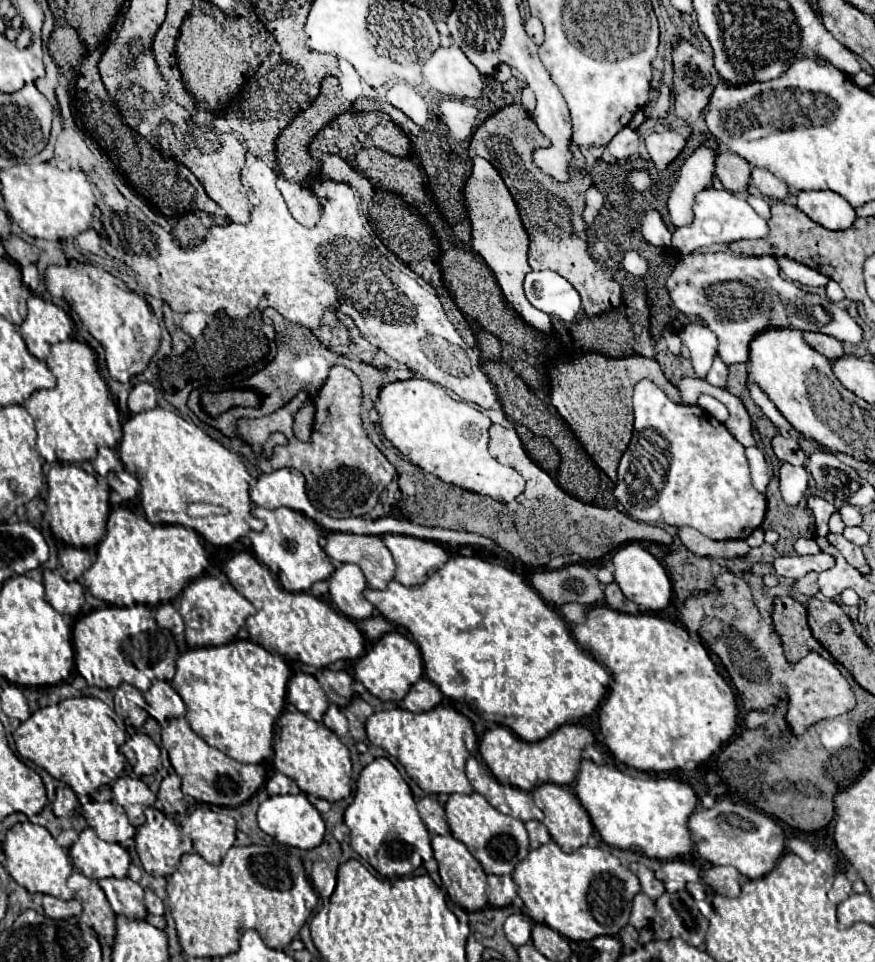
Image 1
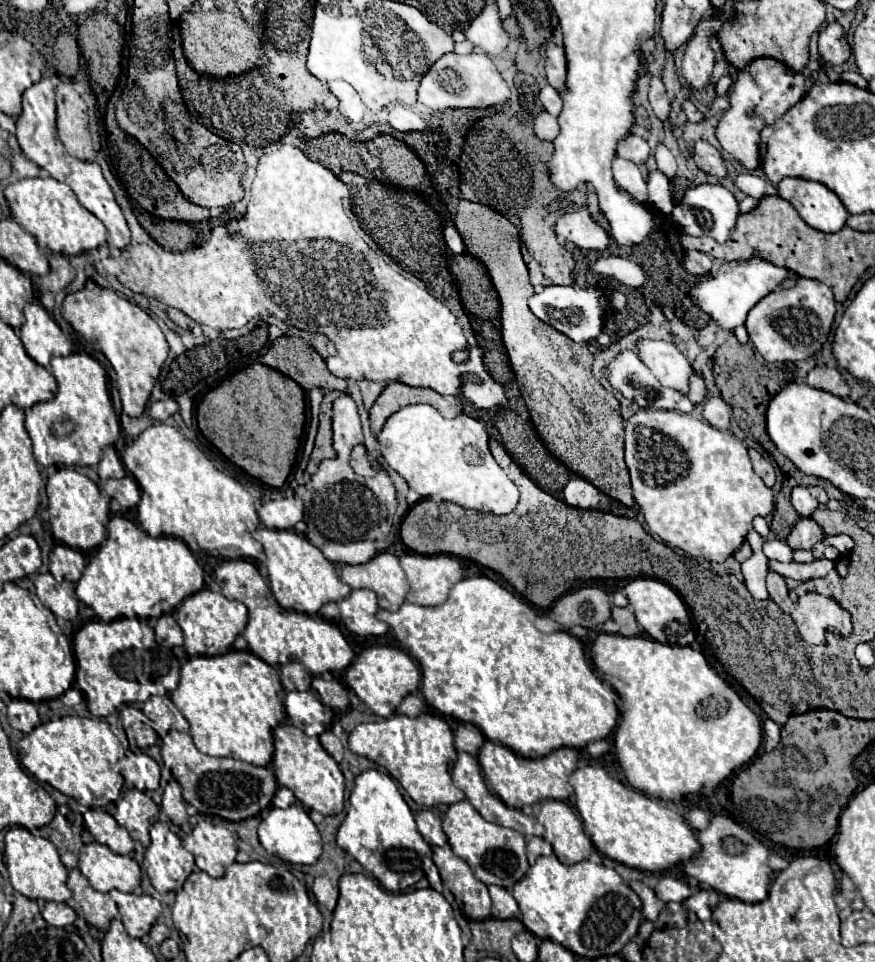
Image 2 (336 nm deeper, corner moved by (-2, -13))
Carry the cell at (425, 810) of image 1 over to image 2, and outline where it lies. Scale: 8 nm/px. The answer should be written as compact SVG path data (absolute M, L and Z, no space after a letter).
M424 809L416 815L416 823L418 823L418 831L424 837L426 843L430 843L432 847L444 847L448 843L444 831L442 831L442 817L430 809Z

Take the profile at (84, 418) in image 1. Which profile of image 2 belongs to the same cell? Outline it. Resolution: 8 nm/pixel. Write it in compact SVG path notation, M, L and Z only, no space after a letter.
M71 353L68 357L52 359L52 375L58 383L58 393L52 401L36 403L26 411L26 431L32 439L33 455L38 464L44 467L96 465L100 461L102 449L112 445L120 437L121 426L108 395L106 371L88 353Z

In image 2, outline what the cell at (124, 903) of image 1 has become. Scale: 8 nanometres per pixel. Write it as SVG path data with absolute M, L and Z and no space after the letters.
M112 889L110 899L118 905L120 921L124 923L128 935L138 939L148 935L152 923L160 917L162 911L162 905L150 895L134 895Z

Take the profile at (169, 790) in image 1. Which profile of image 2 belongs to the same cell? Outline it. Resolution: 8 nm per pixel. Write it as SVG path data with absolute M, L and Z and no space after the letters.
M170 781L164 789L162 795L162 811L168 815L168 819L182 827L188 823L188 813L186 813L186 801L182 799L182 789L176 781Z

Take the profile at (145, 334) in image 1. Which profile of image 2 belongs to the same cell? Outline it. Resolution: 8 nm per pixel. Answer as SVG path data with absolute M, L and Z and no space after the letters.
M98 285L66 295L62 303L62 317L94 349L106 355L118 375L116 387L122 399L122 412L130 417L140 417L170 351L158 323L138 305L118 297L112 289Z

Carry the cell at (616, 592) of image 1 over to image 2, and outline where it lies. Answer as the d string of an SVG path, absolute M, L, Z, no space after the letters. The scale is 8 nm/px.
M612 607L612 619L620 625L620 635L638 635L638 621L630 607Z

